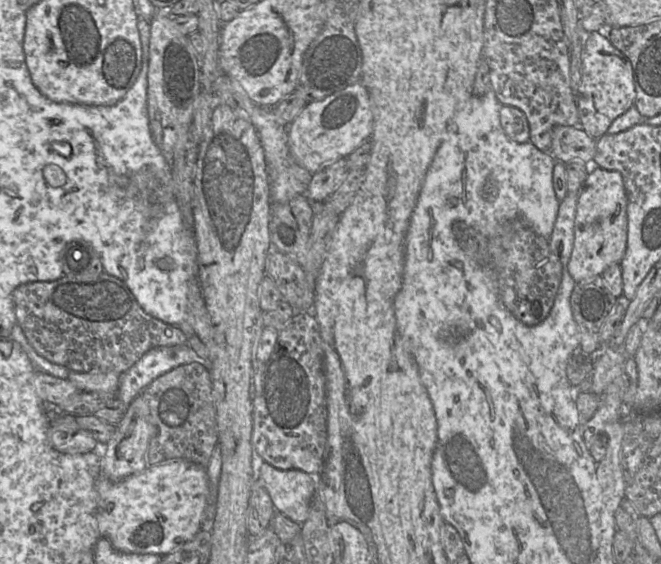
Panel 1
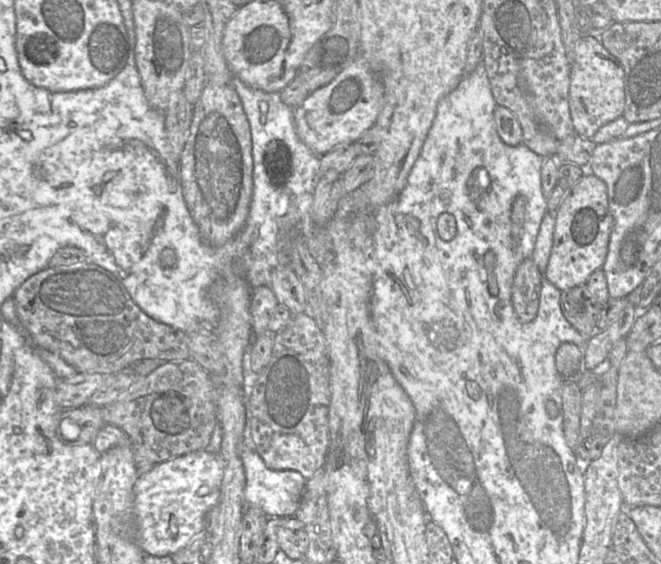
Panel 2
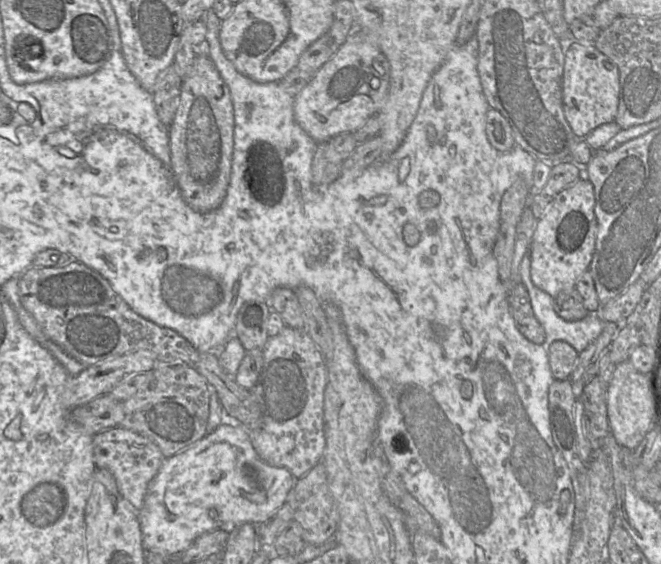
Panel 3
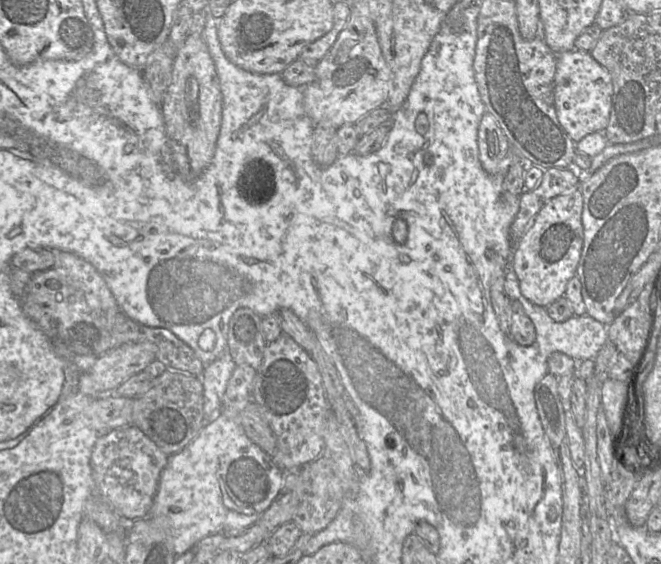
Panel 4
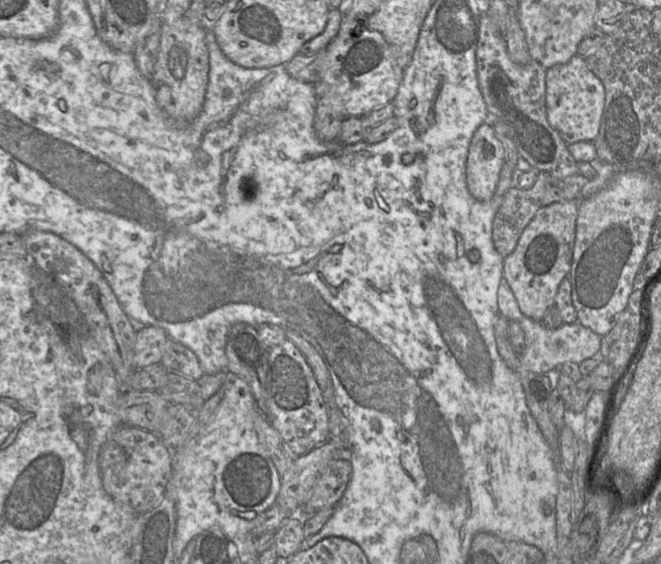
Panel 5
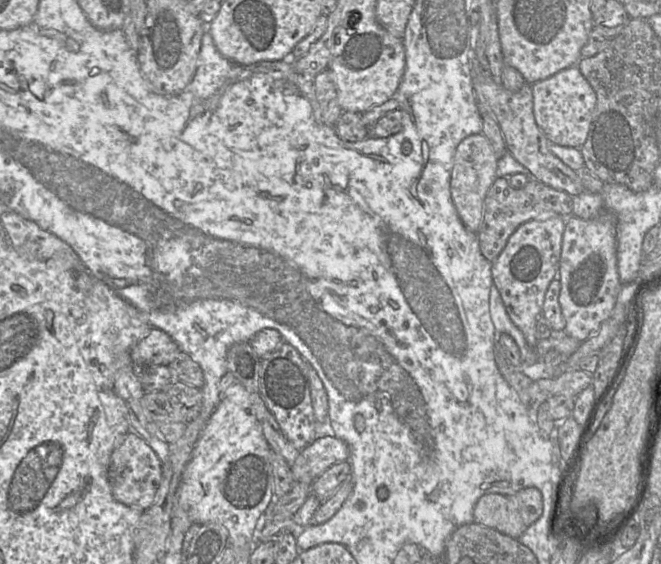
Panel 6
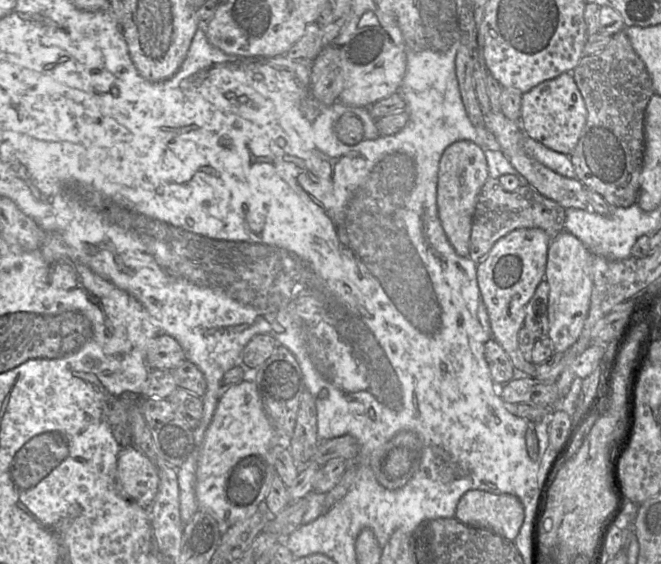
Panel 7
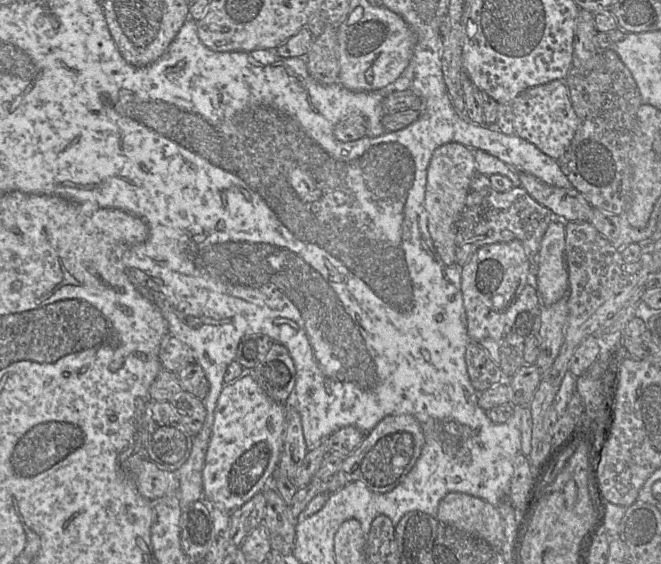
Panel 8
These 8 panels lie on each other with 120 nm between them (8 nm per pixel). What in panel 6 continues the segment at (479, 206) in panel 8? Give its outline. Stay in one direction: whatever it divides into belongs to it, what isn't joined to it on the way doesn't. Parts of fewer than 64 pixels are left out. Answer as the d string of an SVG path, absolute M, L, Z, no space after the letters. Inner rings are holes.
M498 176L484 199L483 220L477 232L481 253L492 263L505 248L510 236L522 224L531 220L543 220L555 216L567 218L572 215L572 210L573 196L565 191L554 189L536 178L530 179L523 188L516 189L510 185L507 177Z

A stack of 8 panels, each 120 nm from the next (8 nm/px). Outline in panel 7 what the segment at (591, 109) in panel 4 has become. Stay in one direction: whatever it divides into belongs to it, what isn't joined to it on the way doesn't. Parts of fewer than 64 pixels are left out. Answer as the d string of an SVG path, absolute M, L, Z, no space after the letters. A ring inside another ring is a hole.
M572 72L546 80L522 95L521 127L526 136L566 155L576 148L587 121L587 107Z

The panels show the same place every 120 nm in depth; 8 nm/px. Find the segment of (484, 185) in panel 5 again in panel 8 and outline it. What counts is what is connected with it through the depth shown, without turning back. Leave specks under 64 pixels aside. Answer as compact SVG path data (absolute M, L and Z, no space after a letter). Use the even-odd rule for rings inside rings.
M450 142L438 147L428 167L425 191L425 211L428 230L434 246L446 265L456 265L456 228L458 219L465 206L468 190L476 175L476 164L472 149Z

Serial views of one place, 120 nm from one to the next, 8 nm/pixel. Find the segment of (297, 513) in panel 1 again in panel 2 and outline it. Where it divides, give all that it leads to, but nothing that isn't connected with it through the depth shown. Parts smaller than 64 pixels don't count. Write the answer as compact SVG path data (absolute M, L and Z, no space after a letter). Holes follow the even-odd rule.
M244 441L241 445L240 457L246 477L244 489L246 505L260 508L268 517L294 517L307 480L295 470L268 468L258 452L245 446Z

